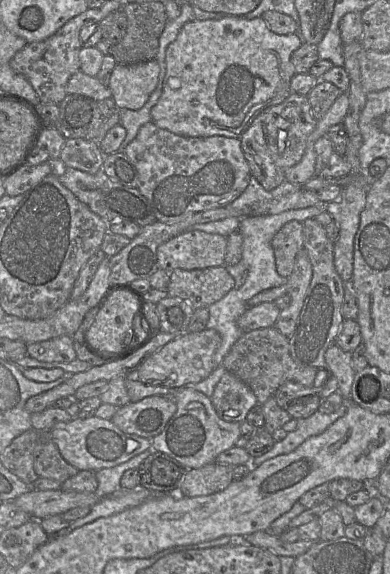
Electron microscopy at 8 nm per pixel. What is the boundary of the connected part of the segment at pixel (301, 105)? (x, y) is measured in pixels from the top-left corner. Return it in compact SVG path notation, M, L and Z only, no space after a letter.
M290 94L282 103L266 108L253 119L240 141L252 176L264 189L273 190L286 180L286 172L301 161L317 123L307 96L299 94Z

